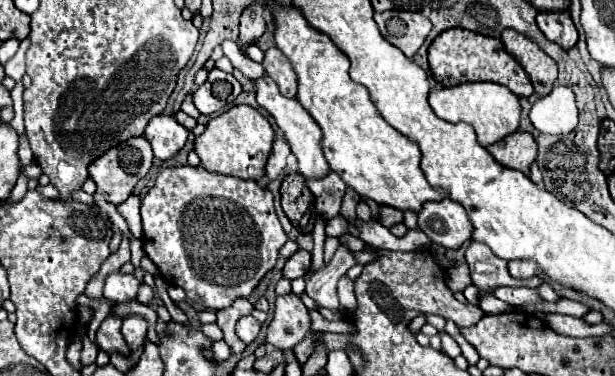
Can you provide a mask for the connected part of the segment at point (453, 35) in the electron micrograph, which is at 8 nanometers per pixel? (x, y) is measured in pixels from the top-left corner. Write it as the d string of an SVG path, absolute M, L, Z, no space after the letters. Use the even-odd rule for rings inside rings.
M455 28L439 34L429 46L429 66L435 80L443 86L457 86L465 82L495 82L507 86L517 96L531 96L533 86L521 64L505 50L503 42L471 30Z

